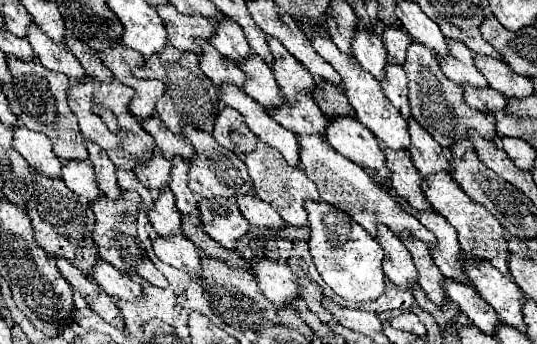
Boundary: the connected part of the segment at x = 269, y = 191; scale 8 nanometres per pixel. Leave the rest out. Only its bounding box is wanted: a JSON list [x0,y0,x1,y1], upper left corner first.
[245,142,319,226]

